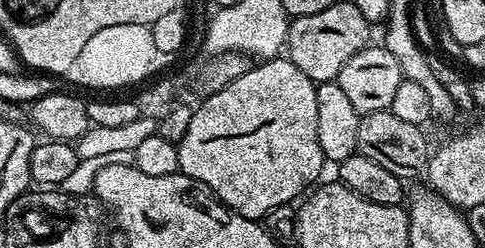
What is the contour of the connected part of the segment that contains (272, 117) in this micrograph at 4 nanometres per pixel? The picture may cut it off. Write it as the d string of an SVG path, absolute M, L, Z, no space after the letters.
M279 56L269 60L262 60L257 64L251 65L250 70L244 72L244 76L232 80L232 84L220 88L220 92L203 97L201 99L202 103L197 103L191 124L188 125L188 130L184 133L182 142L178 143L178 155L180 156L180 164L178 165L179 171L201 182L218 201L225 204L225 206L234 211L235 214L239 214L245 218L262 220L265 219L272 208L291 205L295 200L301 199L303 195L323 177L321 174L322 166L324 167L324 159L320 152L320 140L316 140L317 91L317 85L313 80L308 76L304 76L304 72L300 72L300 68L296 68L296 64L292 64L289 57Z

